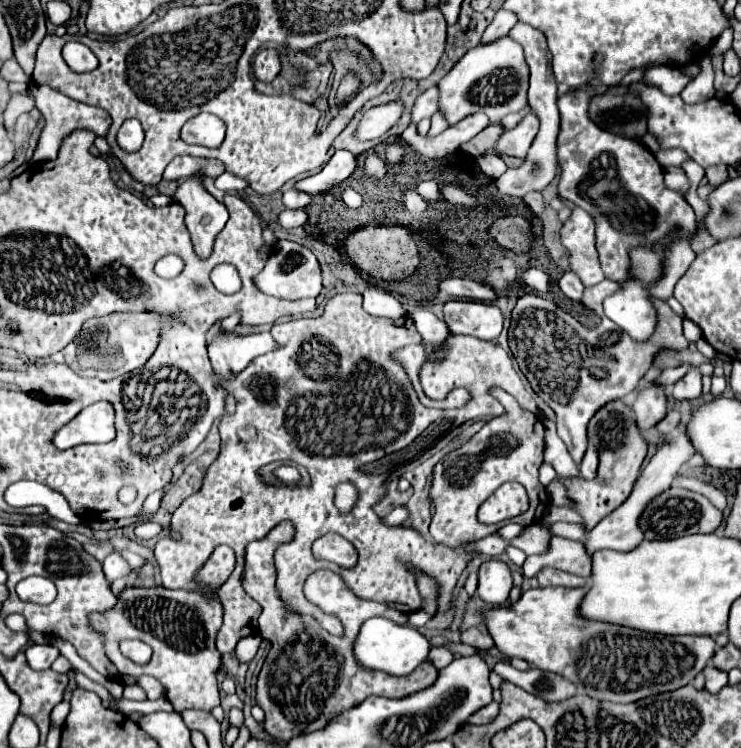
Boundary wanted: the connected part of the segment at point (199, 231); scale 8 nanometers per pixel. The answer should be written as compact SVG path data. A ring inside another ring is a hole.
M201 174L183 182L173 200L187 210L185 224L191 234L195 254L199 258L209 258L213 252L215 236L227 224L227 208L205 190Z

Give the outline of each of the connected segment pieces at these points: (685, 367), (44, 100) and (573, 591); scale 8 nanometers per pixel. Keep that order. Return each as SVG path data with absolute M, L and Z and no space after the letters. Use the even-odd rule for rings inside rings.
M682 364L676 368L664 369L660 376L653 382L653 384L670 386L679 381L689 371L689 369L689 364Z
M29 84L29 90L35 98L35 106L41 110L43 118L45 118L45 128L43 134L39 138L37 150L33 154L33 162L43 162L43 160L55 160L59 154L59 146L61 142L67 138L67 134L75 132L75 130L91 130L95 136L107 136L107 130L111 126L111 116L103 110L103 108L95 108L89 104L79 104L55 90L51 90L49 86L35 86Z
M589 586L527 590L517 604L489 610L485 624L495 646L507 658L523 658L535 668L563 674L567 680L583 686L583 694L595 700L619 704L677 690L689 684L711 660L715 652L715 640L711 636L645 634L627 626L583 618L579 604L587 590Z

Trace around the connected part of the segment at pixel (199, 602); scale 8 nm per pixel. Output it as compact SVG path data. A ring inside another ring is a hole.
M129 588L119 594L119 602L107 614L91 614L91 624L105 636L105 648L109 660L121 674L153 676L165 686L167 700L175 706L175 712L187 708L211 712L219 706L217 670L221 668L221 654L215 648L215 638L221 628L223 608L217 600L207 600L197 592L155 588ZM123 638L139 638L153 648L153 656L147 664L135 664L119 654L119 642Z

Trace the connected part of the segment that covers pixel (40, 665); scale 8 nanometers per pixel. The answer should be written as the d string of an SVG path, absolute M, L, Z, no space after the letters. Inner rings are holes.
M31 644L25 648L25 656L27 656L27 664L33 670L45 670L55 662L59 650L51 644Z

